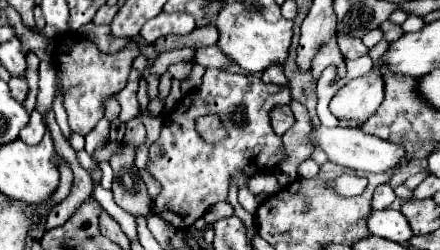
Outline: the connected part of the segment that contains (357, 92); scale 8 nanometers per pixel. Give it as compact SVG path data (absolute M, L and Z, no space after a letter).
M370 71L340 87L330 101L330 111L342 125L348 125L350 121L364 123L374 115L382 99L384 81L380 75Z

